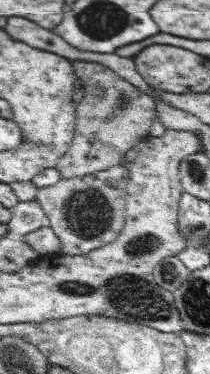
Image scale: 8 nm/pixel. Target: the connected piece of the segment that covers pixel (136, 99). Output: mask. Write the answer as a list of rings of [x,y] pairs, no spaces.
[[[70,60],[70,63],[75,78],[81,82],[84,96],[75,106],[76,130],[72,144],[56,166],[62,179],[88,176],[121,165],[126,152],[149,135],[149,129],[156,119],[155,101],[110,67],[96,61]]]

